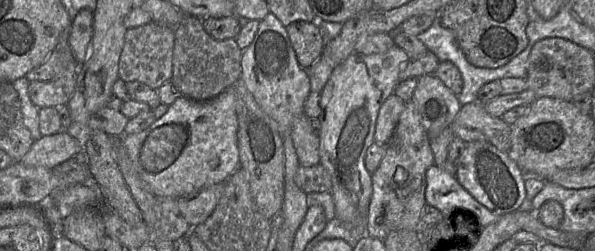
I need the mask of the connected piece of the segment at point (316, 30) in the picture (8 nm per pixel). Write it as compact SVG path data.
M296 21L287 26L287 33L300 66L308 70L320 58L326 45L320 26Z

